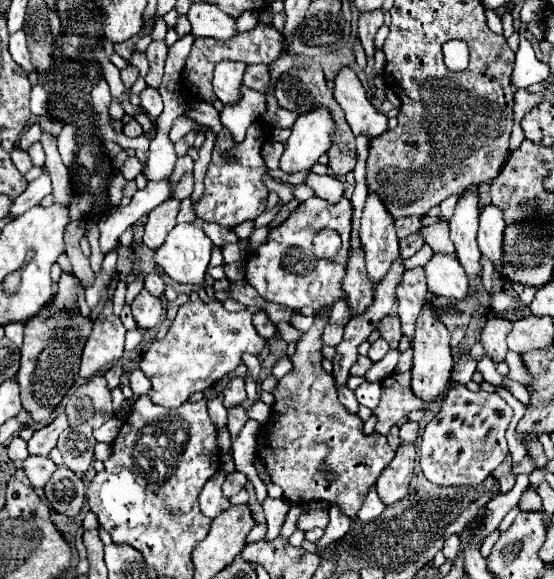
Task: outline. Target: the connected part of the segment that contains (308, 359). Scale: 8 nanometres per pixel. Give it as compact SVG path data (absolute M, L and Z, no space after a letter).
M329 310L317 312L313 326L301 334L297 340L295 354L291 356L293 370L285 374L275 390L275 402L273 402L273 412L267 424L259 430L257 436L257 458L267 466L271 482L283 488L283 498L287 498L291 504L301 504L301 502L327 502L335 504L345 516L357 518L357 512L367 496L367 490L375 484L383 468L393 460L395 452L387 444L387 438L373 432L373 434L363 434L363 422L359 416L349 414L343 404L337 398L337 388L333 384L333 376L327 374L321 368L321 334L327 324Z

